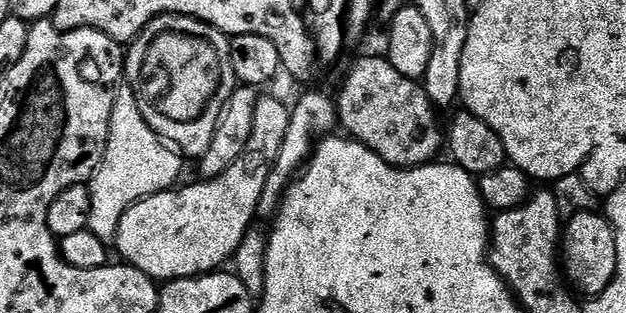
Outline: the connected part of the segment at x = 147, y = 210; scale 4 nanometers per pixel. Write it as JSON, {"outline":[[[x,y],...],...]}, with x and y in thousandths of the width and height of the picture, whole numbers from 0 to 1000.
{"outline":[[[414,310],[407,332],[407,371],[403,383],[401,435],[380,508],[356,556],[342,569],[315,575],[305,594],[286,591],[236,626],[224,639],[211,665],[195,684],[188,719],[185,789],[196,840],[216,850],[224,869],[264,907],[280,888],[315,888],[319,875],[334,875],[369,834],[385,786],[399,719],[409,709],[415,613],[422,613],[422,575],[428,575],[438,514],[444,508],[447,460],[454,447],[454,422],[460,422],[465,342],[455,339],[444,313]]]}

